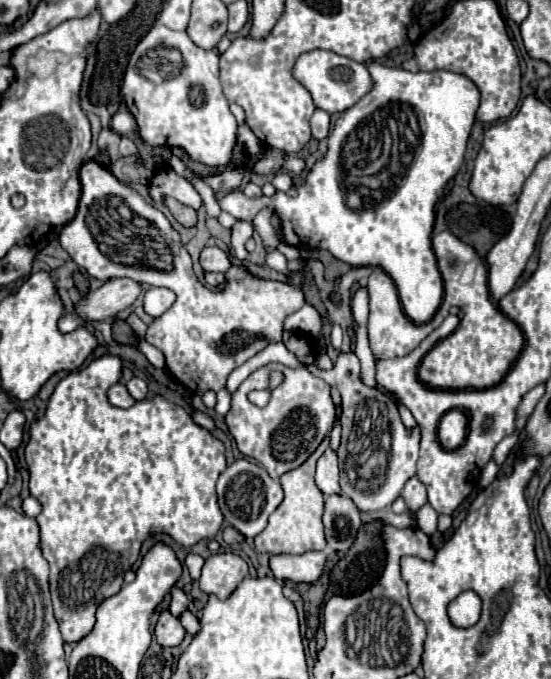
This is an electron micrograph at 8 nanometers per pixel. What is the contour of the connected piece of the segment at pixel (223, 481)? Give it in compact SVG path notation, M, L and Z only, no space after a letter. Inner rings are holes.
M246 458L236 460L232 466L228 466L220 474L218 484L216 484L216 494L218 494L218 506L220 506L224 520L230 526L234 526L240 534L244 534L246 538L254 538L256 534L260 534L266 528L268 516L282 502L280 482L272 480L260 464L254 464Z

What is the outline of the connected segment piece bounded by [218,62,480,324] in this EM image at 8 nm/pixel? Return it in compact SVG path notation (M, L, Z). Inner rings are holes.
M370 62L368 70L374 80L372 92L340 114L328 136L328 152L310 170L306 170L302 184L294 184L294 196L276 190L274 196L262 194L248 198L242 190L232 190L220 196L218 204L236 220L246 222L252 222L254 216L268 206L280 220L286 244L296 248L328 250L350 266L382 268L394 280L408 318L416 324L424 324L436 314L444 292L432 250L436 202L464 162L466 142L478 110L480 92L472 80L448 70L408 72L402 68L388 68L378 62Z

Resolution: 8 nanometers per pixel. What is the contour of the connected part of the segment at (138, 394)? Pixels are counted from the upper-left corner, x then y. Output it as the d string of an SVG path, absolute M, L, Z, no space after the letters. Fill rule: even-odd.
M132 378L132 380L126 384L126 388L128 388L128 392L130 392L130 396L132 396L134 400L144 400L144 398L146 398L148 386L146 386L146 382L144 382L142 378Z

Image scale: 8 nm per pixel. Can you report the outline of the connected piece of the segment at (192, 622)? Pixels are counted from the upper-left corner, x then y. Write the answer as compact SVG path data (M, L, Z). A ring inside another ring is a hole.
M184 612L184 614L180 616L180 620L182 620L182 626L184 626L186 632L196 634L196 632L200 630L200 622L198 622L198 618L196 618L192 612Z

